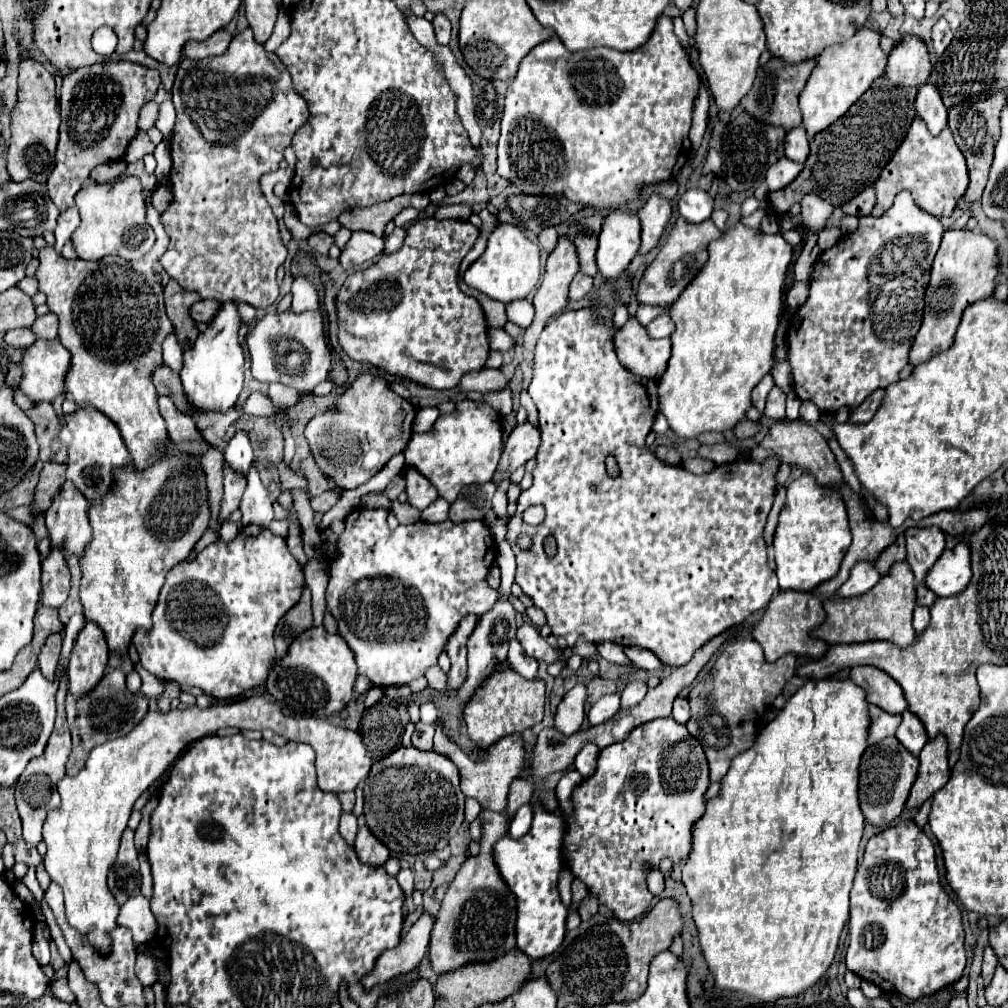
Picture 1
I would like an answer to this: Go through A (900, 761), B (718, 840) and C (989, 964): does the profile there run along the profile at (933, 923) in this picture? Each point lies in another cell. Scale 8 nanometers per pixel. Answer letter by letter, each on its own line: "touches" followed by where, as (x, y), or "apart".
A: touches (886, 826)
B: touches (849, 892)
C: apart

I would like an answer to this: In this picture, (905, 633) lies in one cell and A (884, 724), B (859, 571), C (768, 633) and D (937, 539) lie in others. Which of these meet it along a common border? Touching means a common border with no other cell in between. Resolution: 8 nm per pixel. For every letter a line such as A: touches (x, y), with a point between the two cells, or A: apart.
A: apart
B: touches (860, 594)
C: touches (819, 624)
D: touches (912, 571)

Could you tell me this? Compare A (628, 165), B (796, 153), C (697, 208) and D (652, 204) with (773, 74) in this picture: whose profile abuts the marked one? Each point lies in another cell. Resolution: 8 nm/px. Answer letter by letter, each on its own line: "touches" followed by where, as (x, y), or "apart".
A: apart
B: touches (794, 126)
C: apart
D: apart

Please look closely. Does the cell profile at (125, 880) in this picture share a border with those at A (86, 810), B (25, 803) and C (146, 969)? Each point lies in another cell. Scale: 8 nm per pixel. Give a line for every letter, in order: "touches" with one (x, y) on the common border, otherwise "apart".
A: touches (110, 870)
B: apart
C: apart

